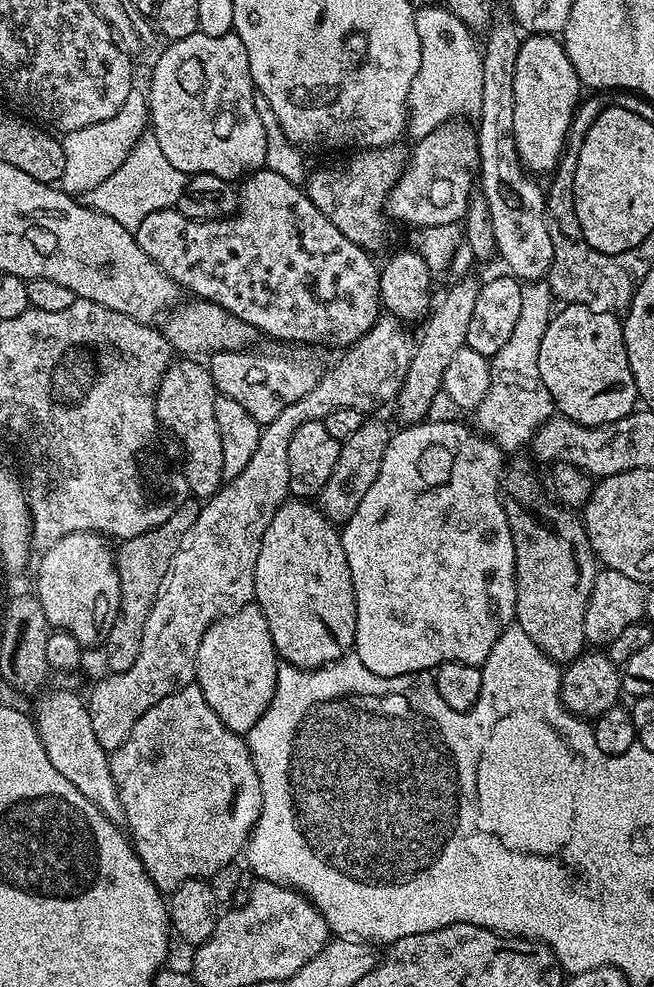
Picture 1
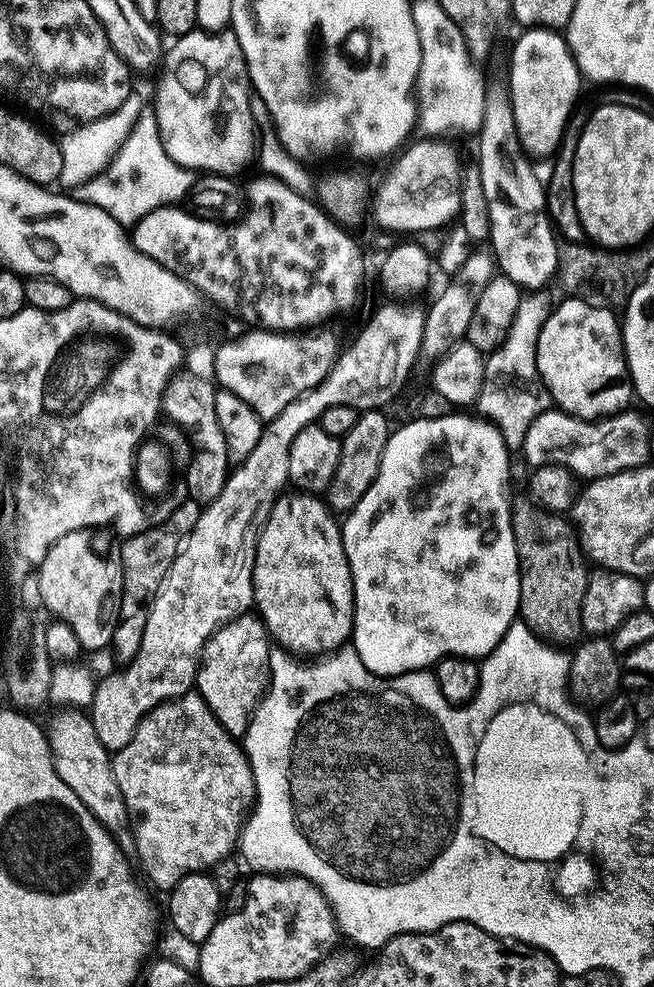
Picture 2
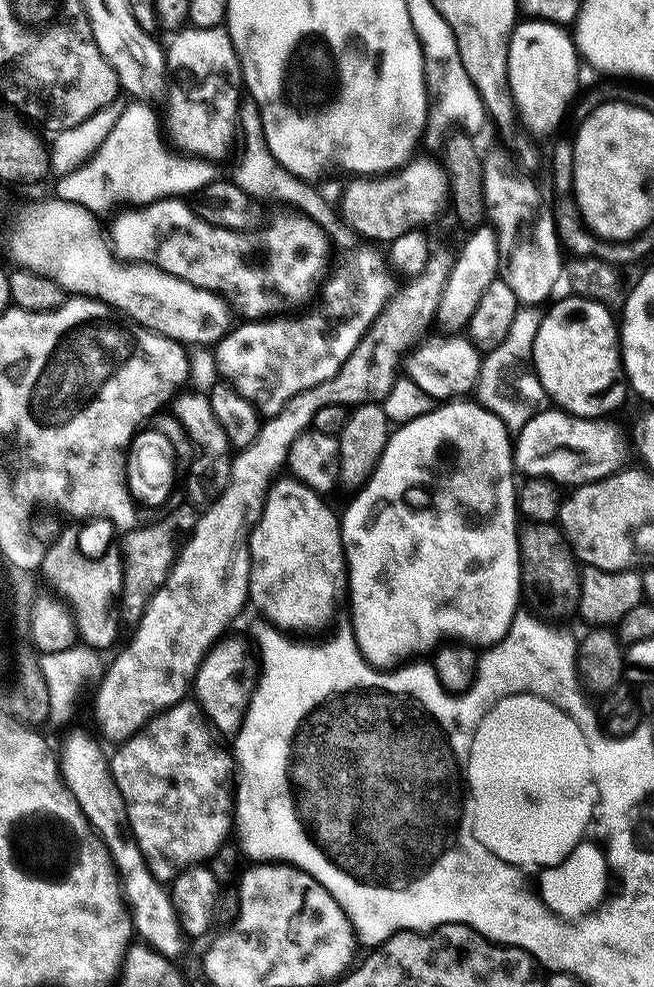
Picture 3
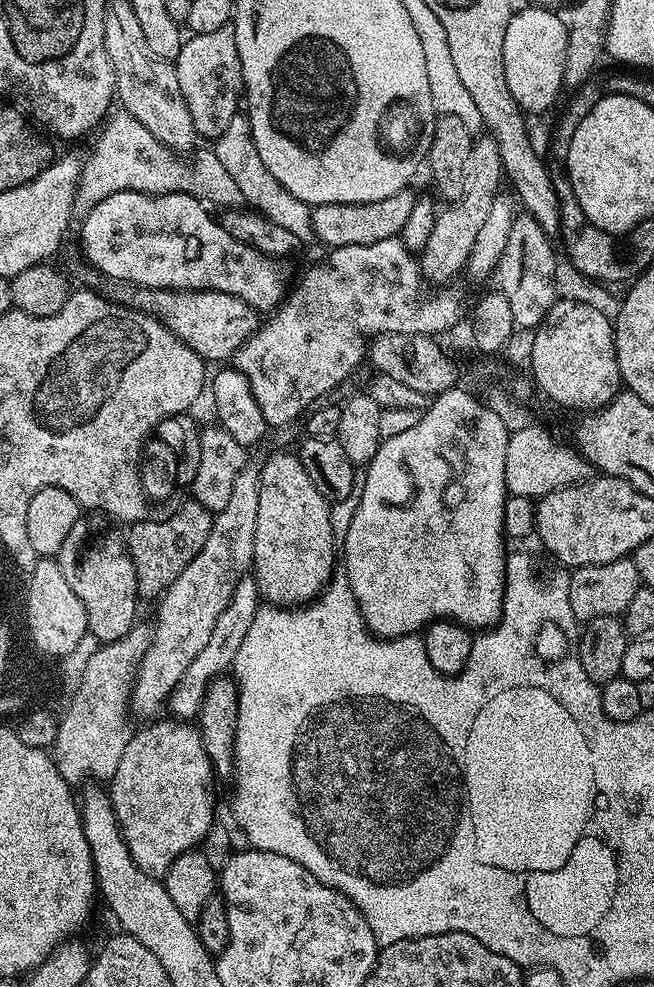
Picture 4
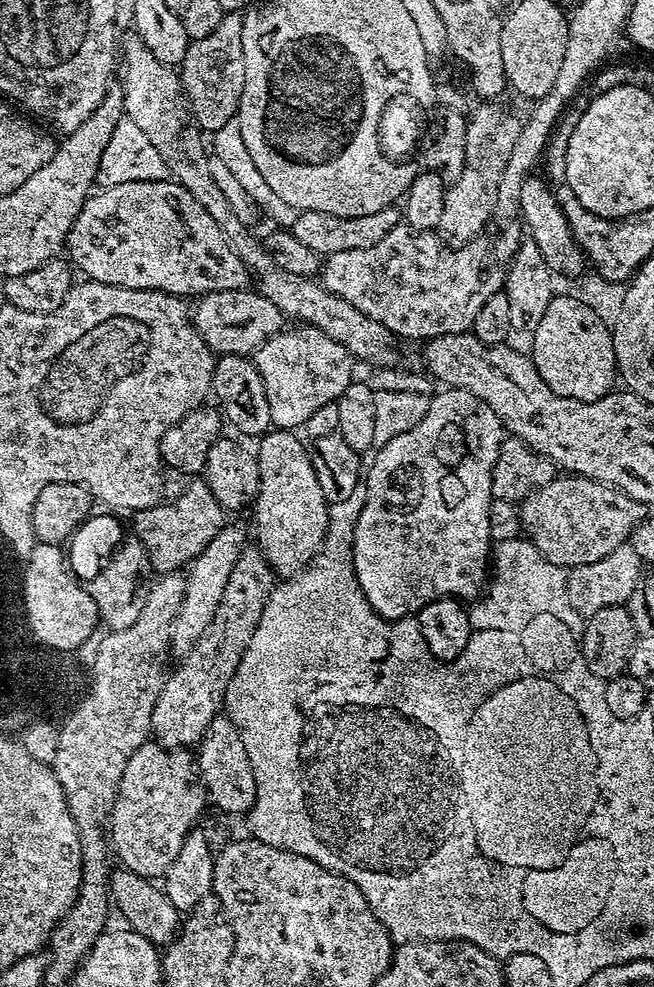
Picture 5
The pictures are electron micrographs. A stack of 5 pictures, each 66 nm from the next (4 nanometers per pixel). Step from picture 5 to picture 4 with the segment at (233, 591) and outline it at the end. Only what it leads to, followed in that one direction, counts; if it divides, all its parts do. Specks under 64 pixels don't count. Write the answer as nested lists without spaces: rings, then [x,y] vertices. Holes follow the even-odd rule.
[[[245,574],[238,586],[234,586],[230,602],[226,602],[226,610],[218,614],[218,622],[214,622],[214,634],[210,634],[210,642],[206,642],[206,646],[202,646],[202,651],[198,653],[198,658],[194,658],[194,662],[186,666],[186,674],[182,674],[178,686],[174,686],[169,694],[166,708],[173,717],[185,722],[199,717],[202,698],[208,693],[212,681],[225,675],[235,665],[238,646],[242,646],[242,638],[246,638],[246,630],[250,630],[250,622],[261,606],[262,597],[256,581],[251,575]]]

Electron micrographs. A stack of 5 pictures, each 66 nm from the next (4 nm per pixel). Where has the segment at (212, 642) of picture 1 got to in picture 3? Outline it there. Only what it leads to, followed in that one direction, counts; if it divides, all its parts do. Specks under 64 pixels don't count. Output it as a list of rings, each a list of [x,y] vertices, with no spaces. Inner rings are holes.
[[[223,639],[217,643],[196,671],[194,699],[204,713],[207,723],[217,733],[239,732],[248,709],[248,698],[254,687],[254,664],[248,661],[248,650],[240,640]]]

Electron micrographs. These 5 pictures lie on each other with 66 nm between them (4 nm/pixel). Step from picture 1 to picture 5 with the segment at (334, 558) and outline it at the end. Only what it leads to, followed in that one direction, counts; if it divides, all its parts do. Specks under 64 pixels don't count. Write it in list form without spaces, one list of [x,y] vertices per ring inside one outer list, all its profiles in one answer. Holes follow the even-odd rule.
[[[272,430],[267,434],[259,437],[257,448],[254,448],[254,455],[256,457],[256,465],[258,466],[258,474],[260,475],[260,493],[257,494],[254,501],[254,509],[256,508],[256,540],[255,543],[260,549],[260,553],[264,555],[265,562],[268,563],[269,568],[273,573],[280,574],[280,572],[288,572],[284,574],[295,574],[303,572],[305,568],[311,564],[312,559],[316,557],[320,547],[324,545],[324,535],[328,529],[328,501],[324,499],[322,494],[322,486],[318,486],[318,477],[314,475],[314,466],[312,465],[312,457],[309,449],[306,447],[305,441],[301,439],[295,431],[292,430]]]

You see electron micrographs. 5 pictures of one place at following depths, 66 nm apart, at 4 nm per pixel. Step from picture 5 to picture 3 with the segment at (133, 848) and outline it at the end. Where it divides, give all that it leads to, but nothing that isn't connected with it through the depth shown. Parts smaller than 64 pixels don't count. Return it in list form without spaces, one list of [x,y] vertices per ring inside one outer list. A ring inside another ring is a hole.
[[[185,698],[153,716],[140,731],[123,741],[116,753],[111,753],[112,781],[124,799],[127,827],[158,881],[170,882],[180,869],[207,861],[229,839],[228,831],[233,831],[234,796],[230,785],[234,780],[234,760],[212,745],[211,735],[199,704],[195,699]]]

